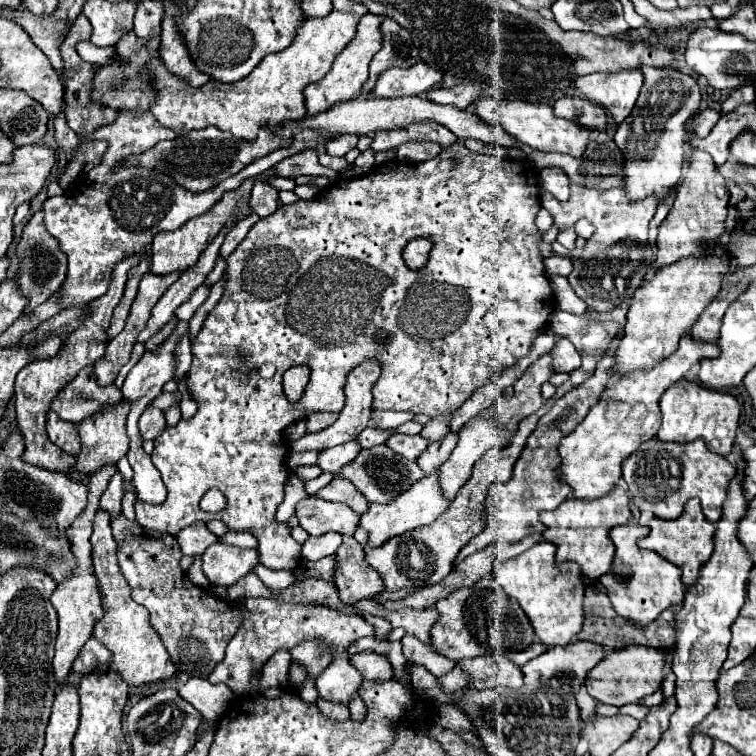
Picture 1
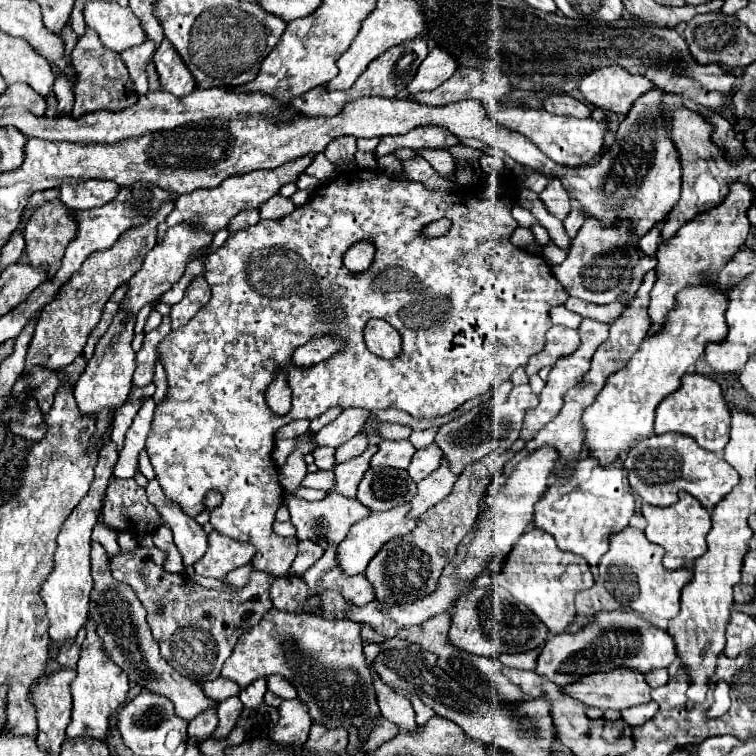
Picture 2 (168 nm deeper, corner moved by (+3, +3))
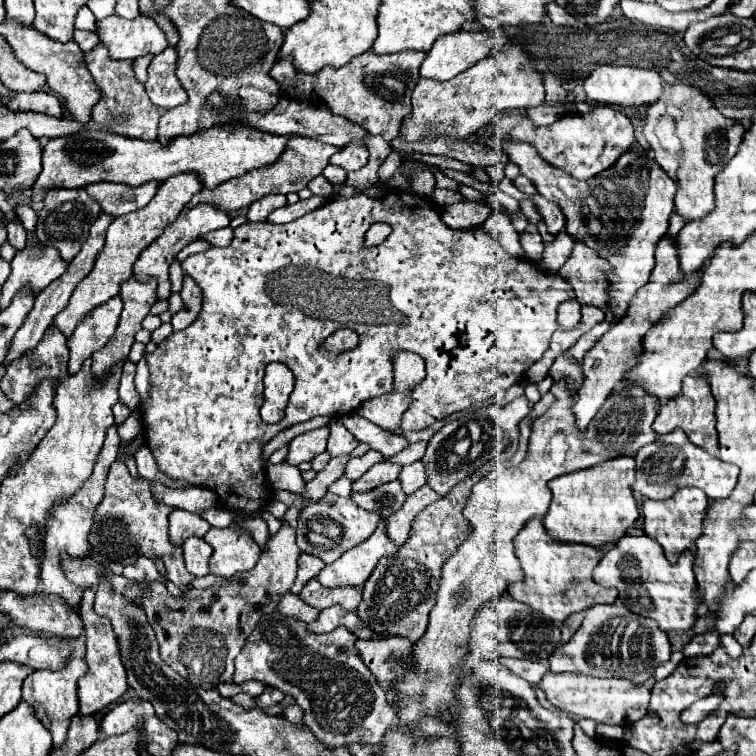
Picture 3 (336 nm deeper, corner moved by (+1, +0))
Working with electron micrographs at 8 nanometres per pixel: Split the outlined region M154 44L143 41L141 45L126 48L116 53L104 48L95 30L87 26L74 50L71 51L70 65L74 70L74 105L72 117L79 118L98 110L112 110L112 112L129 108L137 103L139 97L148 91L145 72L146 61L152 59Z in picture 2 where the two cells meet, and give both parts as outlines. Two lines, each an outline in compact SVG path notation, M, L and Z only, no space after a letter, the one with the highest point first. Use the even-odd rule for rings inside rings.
M87 26L74 50L71 51L70 65L74 70L74 105L72 117L79 118L98 110L112 110L112 112L129 108L139 100L134 84L130 79L127 67L118 53L104 48L95 30Z
M143 41L141 45L126 48L118 56L123 59L127 67L130 79L139 97L145 96L148 91L148 82L145 72L146 61L152 59L154 53L154 44L149 41Z

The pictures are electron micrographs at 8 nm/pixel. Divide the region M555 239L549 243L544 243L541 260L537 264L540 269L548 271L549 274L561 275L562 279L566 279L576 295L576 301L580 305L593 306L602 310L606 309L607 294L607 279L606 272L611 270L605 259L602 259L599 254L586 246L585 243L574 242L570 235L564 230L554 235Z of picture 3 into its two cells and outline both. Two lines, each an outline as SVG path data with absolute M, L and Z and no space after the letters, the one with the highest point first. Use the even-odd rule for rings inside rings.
M564 230L554 235L555 239L549 243L544 243L541 260L537 264L540 269L548 271L549 274L558 274L562 265L571 256L571 251L575 246L573 238L566 234Z
M575 242L571 256L562 265L558 275L572 285L580 305L605 310L608 296L606 272L609 270L611 267L594 249L585 243Z

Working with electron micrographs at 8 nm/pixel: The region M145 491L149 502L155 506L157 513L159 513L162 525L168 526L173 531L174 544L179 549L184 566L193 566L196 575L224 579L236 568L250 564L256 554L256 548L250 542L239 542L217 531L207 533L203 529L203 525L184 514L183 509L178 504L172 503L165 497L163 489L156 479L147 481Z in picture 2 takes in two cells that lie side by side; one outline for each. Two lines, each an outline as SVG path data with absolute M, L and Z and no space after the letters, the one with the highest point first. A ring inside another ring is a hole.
M156 479L147 481L145 491L149 502L159 513L162 525L173 531L174 544L179 549L184 566L195 565L196 560L202 558L209 549L208 533L203 525L184 514L178 504L168 500Z
M217 531L208 533L209 549L196 560L196 575L224 579L236 568L250 564L256 548L250 542L239 542Z

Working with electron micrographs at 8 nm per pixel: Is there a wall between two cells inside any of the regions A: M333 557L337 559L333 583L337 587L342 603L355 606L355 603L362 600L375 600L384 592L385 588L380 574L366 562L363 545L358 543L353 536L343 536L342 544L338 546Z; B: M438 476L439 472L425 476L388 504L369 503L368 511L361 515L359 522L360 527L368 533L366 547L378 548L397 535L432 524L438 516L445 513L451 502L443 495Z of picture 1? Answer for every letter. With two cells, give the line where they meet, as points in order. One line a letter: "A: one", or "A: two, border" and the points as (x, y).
A: one
B: one

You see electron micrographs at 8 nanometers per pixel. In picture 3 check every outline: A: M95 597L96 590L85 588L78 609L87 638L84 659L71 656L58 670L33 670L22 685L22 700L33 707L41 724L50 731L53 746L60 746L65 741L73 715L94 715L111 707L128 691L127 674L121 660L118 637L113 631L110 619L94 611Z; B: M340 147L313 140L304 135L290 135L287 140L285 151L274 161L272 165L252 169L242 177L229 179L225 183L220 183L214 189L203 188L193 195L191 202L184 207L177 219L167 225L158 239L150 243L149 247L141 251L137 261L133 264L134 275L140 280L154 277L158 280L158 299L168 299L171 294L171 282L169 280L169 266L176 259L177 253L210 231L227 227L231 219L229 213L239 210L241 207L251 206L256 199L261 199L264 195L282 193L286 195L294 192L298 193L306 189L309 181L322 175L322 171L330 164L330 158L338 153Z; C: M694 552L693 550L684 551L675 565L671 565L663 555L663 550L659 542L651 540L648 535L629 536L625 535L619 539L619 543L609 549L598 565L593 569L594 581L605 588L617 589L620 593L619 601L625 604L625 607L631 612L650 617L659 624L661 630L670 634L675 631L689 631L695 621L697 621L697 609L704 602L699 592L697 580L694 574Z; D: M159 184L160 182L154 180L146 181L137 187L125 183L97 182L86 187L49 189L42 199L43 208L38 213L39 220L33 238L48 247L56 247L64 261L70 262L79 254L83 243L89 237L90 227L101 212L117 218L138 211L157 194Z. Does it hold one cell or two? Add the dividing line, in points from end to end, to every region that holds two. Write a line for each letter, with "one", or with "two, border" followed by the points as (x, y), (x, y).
A: two, border (84, 659), (87, 669), (78, 679), (76, 688), (78, 713)
B: two, border (182, 212), (199, 202), (211, 202), (227, 214)
C: one
D: two, border (86, 187), (85, 189), (99, 203), (102, 211)

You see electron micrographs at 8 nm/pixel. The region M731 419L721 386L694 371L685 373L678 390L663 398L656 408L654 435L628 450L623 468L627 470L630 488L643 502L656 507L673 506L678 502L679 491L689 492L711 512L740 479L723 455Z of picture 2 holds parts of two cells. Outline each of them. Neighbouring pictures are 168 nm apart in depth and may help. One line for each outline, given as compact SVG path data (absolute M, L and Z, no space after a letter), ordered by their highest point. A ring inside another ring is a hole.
M694 371L680 378L680 386L667 395L656 408L654 434L678 432L693 437L701 448L714 454L723 454L730 437L730 406L723 399L722 389L717 382Z
M678 432L654 434L636 442L628 451L623 468L627 470L630 488L650 506L673 506L678 502L679 491L684 491L695 496L701 506L711 512L740 479L723 454L708 452L693 437Z

